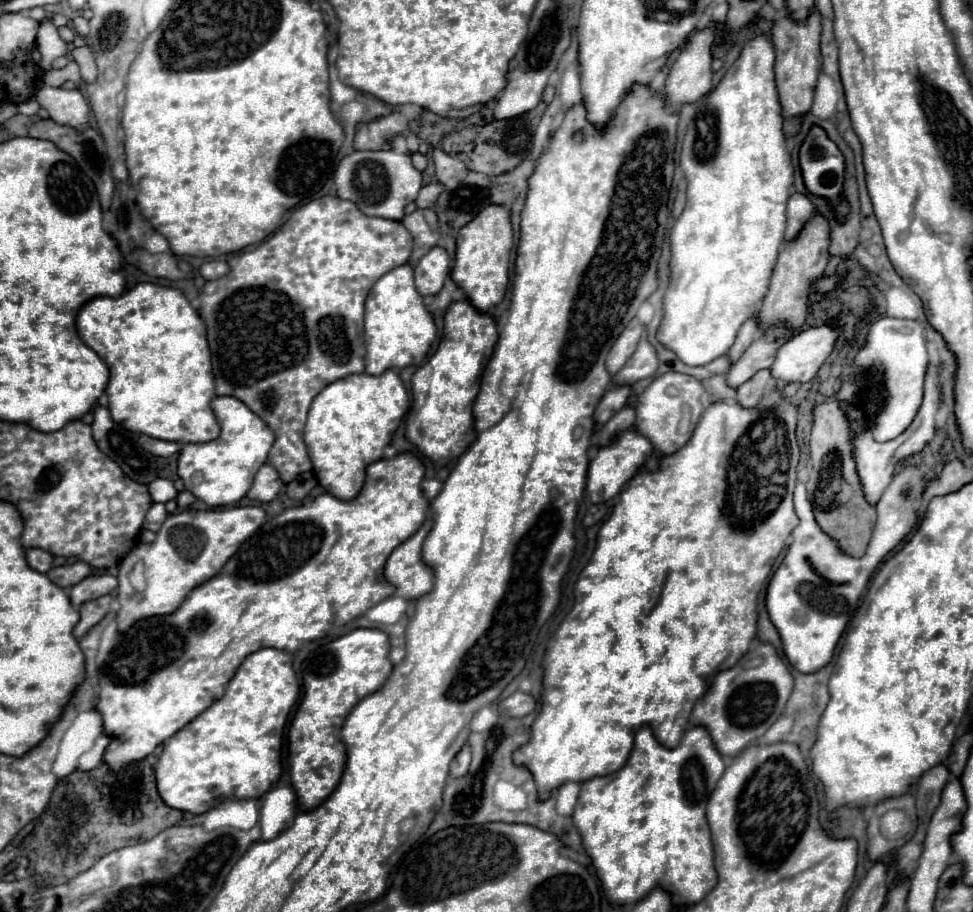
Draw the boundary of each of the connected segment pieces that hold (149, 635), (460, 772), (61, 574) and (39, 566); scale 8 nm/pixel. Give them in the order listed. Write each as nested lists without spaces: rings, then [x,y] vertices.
[[[402,452],[390,460],[382,458],[370,464],[362,492],[350,502],[340,502],[332,494],[320,494],[310,504],[294,506],[268,518],[258,532],[238,548],[220,574],[194,588],[174,614],[140,620],[120,636],[102,668],[96,704],[96,710],[104,718],[106,734],[114,736],[106,748],[104,760],[114,770],[120,770],[124,764],[152,754],[158,744],[222,698],[234,672],[252,652],[262,648],[296,652],[306,642],[326,636],[338,624],[344,626],[392,596],[394,586],[386,584],[382,568],[386,566],[386,556],[426,520],[430,502],[422,492],[424,472],[420,458]]]
[[[466,744],[460,752],[458,752],[458,756],[452,760],[452,764],[450,764],[450,776],[452,778],[462,778],[466,772],[468,772],[468,768],[470,768],[470,746]]]
[[[74,562],[68,566],[58,566],[52,568],[48,572],[48,578],[58,584],[60,588],[72,588],[74,584],[78,584],[80,580],[84,580],[88,574],[92,572],[92,568],[86,562]]]
[[[28,548],[26,560],[38,572],[48,572],[52,568],[52,554],[48,554],[46,550],[40,550],[40,548]]]

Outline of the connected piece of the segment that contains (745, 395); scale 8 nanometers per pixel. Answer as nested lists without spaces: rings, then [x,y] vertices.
[[[762,370],[762,372],[756,372],[746,384],[742,384],[738,388],[738,396],[736,400],[744,406],[744,408],[754,408],[760,400],[760,396],[766,392],[766,388],[770,386],[772,382],[772,376],[770,376],[770,370]]]

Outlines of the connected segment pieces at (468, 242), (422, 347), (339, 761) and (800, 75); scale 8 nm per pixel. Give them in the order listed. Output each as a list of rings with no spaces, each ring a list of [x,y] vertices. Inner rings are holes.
[[[490,204],[490,208],[484,208],[478,216],[474,216],[474,220],[470,220],[470,224],[462,226],[458,232],[452,280],[464,290],[466,298],[480,312],[488,312],[506,294],[506,286],[510,280],[508,270],[512,244],[514,234],[510,224],[510,210],[502,208],[502,204]]]
[[[404,264],[384,274],[366,298],[364,342],[366,342],[366,374],[382,374],[390,368],[402,370],[420,364],[436,338],[436,324],[426,310],[422,296],[414,286],[414,270]]]
[[[358,628],[358,630],[352,630],[352,632],[332,640],[332,642],[320,646],[304,662],[304,666],[302,666],[304,698],[302,698],[302,704],[300,704],[294,720],[292,720],[290,734],[288,734],[288,738],[290,738],[292,788],[296,790],[298,804],[302,810],[314,810],[338,786],[342,772],[344,772],[344,766],[346,766],[346,746],[340,740],[342,726],[344,726],[350,710],[356,706],[356,702],[360,702],[364,696],[376,692],[386,682],[386,678],[390,676],[394,666],[392,666],[388,654],[390,654],[390,638],[386,632],[382,632],[378,628]]]
[[[812,12],[804,22],[796,24],[790,16],[778,20],[772,28],[772,44],[776,48],[776,86],[784,116],[784,134],[788,138],[800,132],[802,116],[812,106],[816,78],[820,74],[820,14]]]

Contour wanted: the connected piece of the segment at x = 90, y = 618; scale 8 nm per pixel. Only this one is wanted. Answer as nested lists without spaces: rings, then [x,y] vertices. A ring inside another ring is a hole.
[[[100,596],[98,600],[90,600],[80,606],[80,622],[74,628],[74,636],[80,640],[92,630],[108,612],[112,610],[112,596]]]

